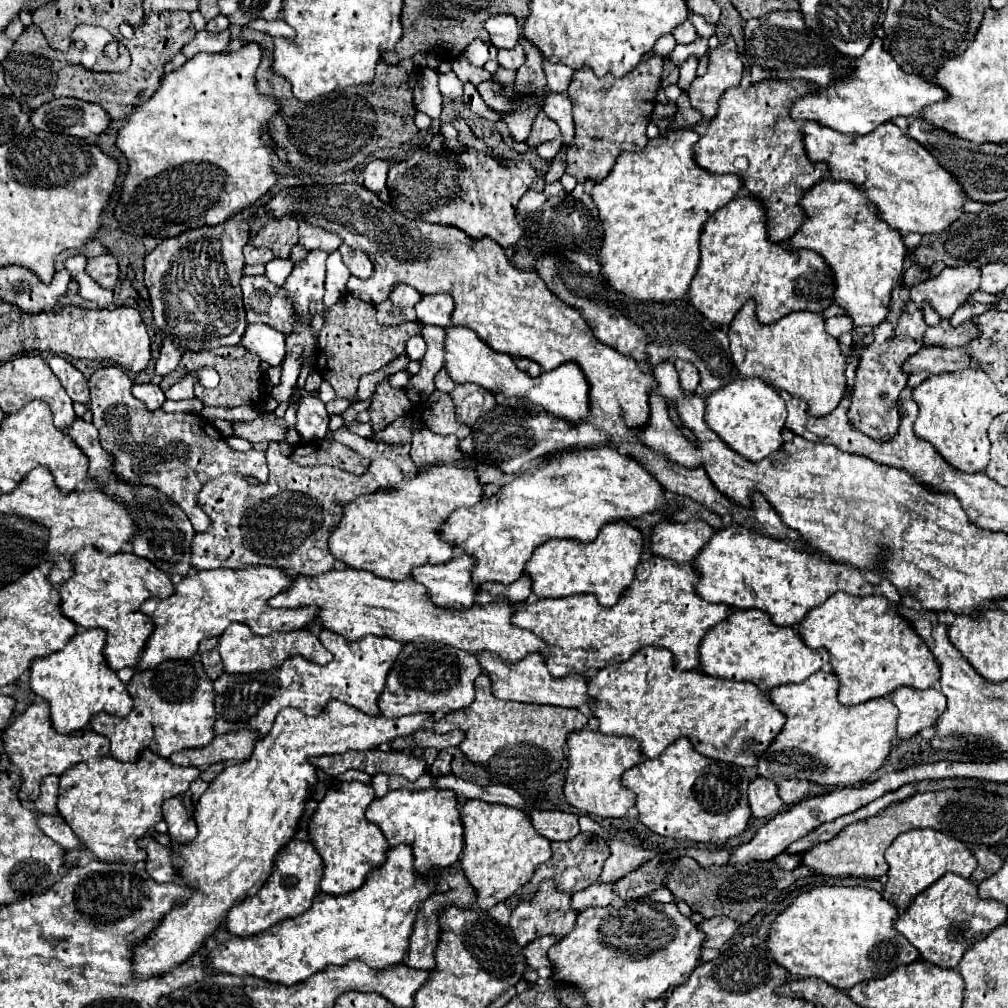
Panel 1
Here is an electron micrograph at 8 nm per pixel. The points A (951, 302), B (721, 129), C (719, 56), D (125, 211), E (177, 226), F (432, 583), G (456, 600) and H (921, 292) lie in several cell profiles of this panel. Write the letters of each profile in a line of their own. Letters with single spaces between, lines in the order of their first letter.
A H
B
C
D E
F G

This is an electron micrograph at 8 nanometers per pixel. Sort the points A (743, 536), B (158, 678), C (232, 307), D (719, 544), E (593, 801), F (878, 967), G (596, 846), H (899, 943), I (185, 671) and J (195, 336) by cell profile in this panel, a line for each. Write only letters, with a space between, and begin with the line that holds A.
A D
B I
C J
E
F H
G

